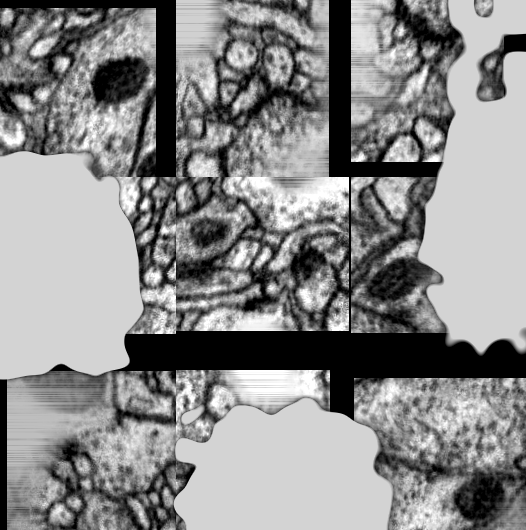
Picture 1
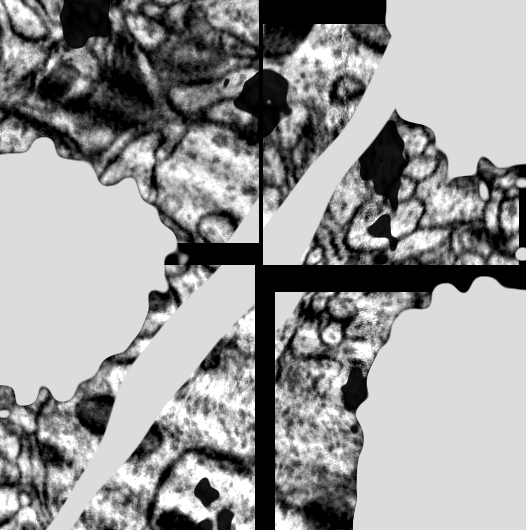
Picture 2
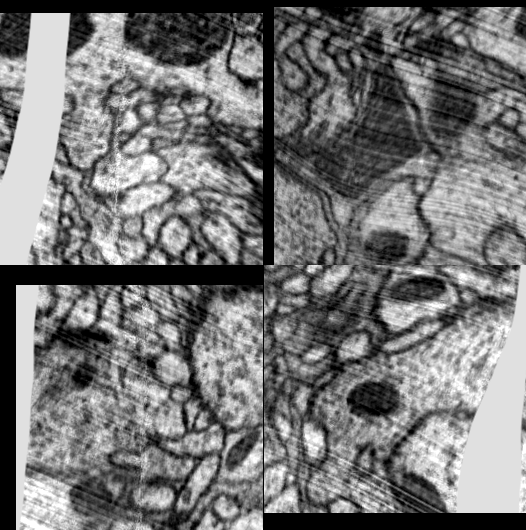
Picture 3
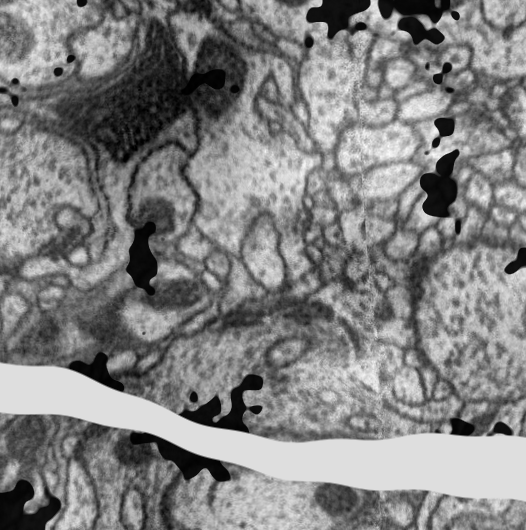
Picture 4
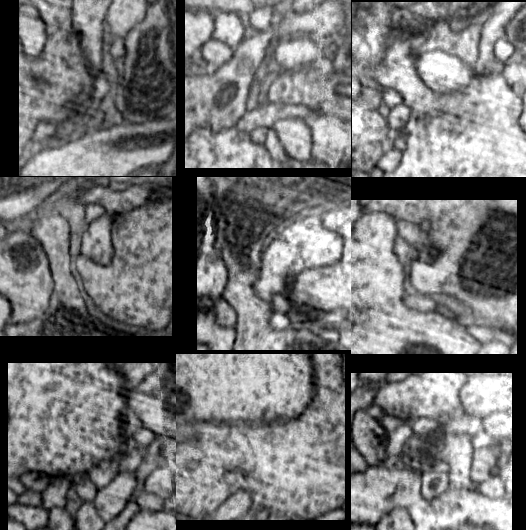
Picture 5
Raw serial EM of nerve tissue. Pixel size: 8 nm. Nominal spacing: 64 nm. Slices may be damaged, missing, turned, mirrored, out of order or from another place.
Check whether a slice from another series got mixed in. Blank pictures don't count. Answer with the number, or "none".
none

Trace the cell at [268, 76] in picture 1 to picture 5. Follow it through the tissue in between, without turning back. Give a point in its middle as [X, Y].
[60, 521]

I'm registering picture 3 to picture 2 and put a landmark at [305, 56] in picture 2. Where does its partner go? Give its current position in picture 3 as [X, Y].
[79, 60]

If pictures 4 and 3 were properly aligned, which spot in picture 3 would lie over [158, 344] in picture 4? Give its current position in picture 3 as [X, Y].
[401, 334]

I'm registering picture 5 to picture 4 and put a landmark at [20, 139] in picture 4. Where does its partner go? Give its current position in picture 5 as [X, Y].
[163, 318]

